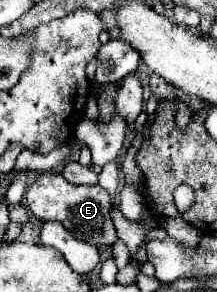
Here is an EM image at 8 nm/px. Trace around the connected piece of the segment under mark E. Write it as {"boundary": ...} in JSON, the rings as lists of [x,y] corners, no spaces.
{"boundary":[[[39,173],[25,193],[29,209],[41,221],[59,221],[73,237],[95,247],[107,247],[117,241],[113,221],[109,215],[111,199],[101,185],[73,185],[61,173]]]}

